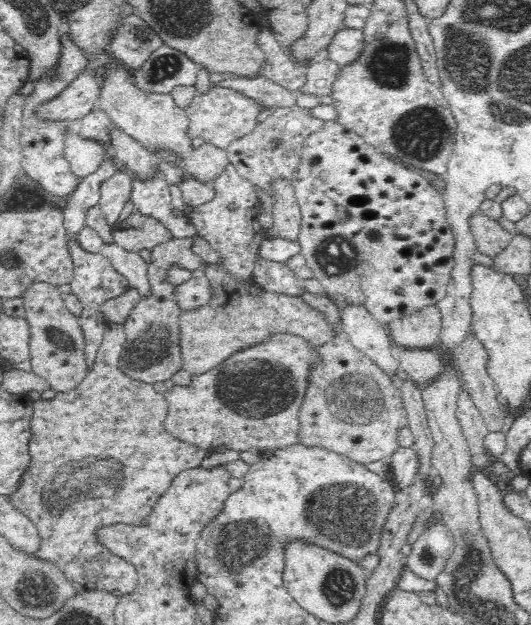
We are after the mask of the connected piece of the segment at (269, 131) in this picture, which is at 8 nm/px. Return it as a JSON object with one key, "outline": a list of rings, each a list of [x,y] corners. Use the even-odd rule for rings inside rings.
{"outline":[[[293,105],[272,109],[263,122],[258,123],[251,133],[232,141],[226,147],[229,162],[235,170],[254,186],[258,186],[273,195],[271,182],[277,178],[291,180],[302,162],[302,147],[311,133],[319,131],[324,121],[315,118],[311,109]]]}

